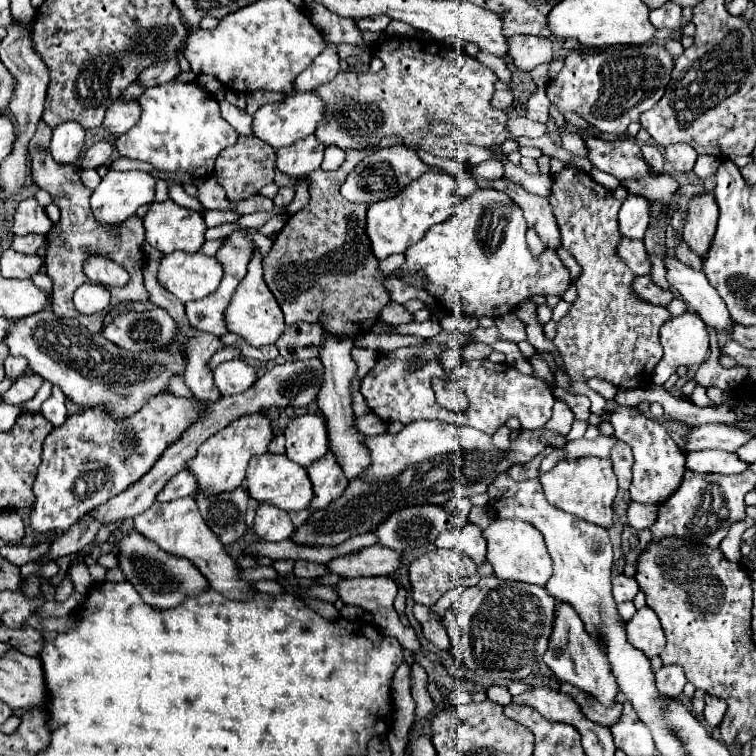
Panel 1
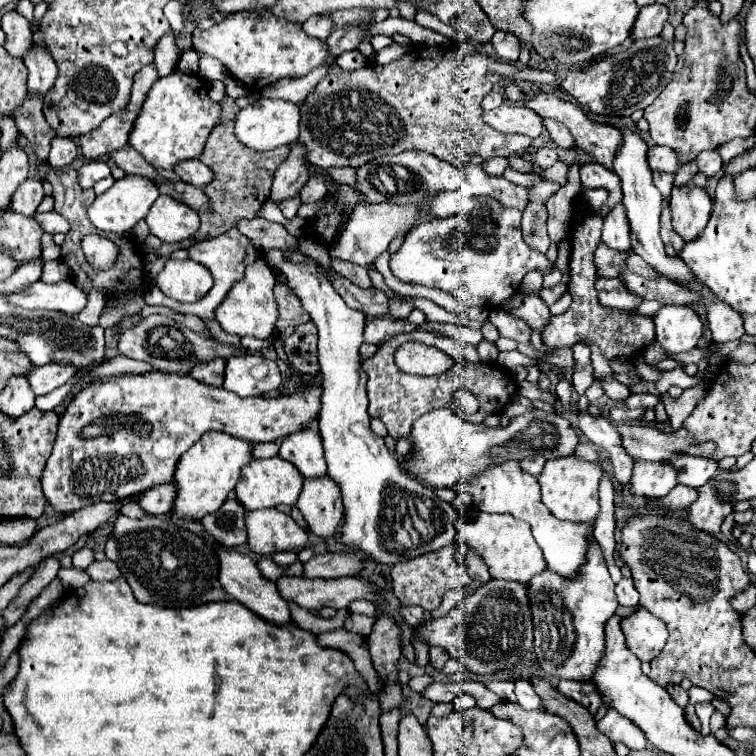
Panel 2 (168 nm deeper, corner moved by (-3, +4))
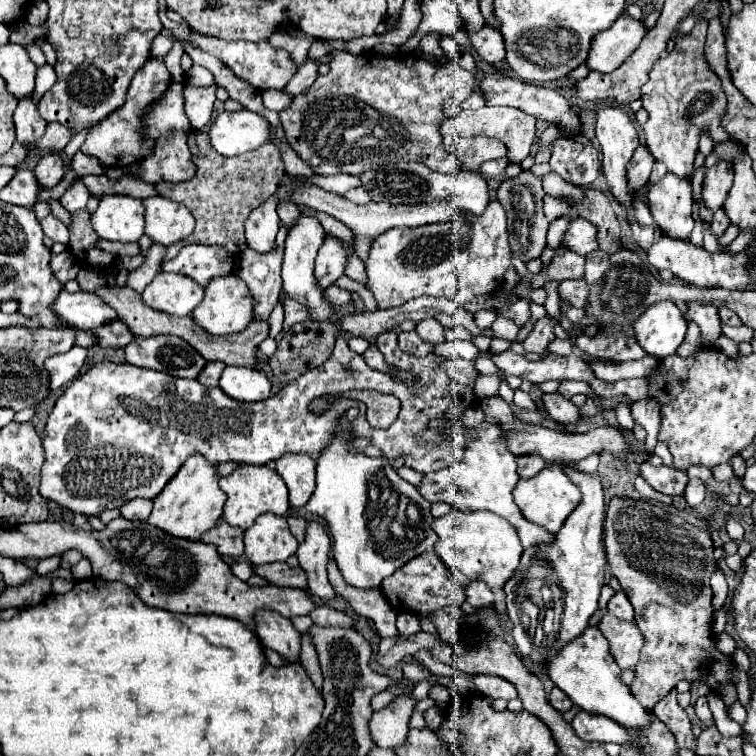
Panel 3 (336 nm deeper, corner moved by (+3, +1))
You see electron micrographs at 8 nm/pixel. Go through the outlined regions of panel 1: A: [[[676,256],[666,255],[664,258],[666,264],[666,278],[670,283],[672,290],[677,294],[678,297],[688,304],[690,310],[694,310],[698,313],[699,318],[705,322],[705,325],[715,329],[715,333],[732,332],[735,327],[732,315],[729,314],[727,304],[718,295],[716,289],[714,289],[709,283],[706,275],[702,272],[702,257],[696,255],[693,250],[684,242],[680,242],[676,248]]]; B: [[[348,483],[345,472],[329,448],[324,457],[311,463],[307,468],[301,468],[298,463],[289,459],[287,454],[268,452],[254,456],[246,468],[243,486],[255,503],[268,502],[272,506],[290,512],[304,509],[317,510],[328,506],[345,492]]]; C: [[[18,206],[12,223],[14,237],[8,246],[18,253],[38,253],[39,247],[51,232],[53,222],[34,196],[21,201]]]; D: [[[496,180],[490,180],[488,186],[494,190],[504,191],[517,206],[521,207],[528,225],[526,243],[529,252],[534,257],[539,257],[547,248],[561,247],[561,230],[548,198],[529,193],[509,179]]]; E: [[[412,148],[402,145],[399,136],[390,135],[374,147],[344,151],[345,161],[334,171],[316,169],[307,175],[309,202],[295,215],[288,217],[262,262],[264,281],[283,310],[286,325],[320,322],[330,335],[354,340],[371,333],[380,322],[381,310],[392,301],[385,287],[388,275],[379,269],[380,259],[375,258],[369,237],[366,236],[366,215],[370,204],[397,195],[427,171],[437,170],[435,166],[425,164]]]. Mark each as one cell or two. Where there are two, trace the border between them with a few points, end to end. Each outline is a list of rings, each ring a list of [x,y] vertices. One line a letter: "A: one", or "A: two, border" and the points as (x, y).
A: two, border (675, 257), (688, 265), (701, 271)
B: two, border (306, 468), (305, 470), (312, 484), (313, 492), (309, 504), (310, 508)
C: two, border (14, 235), (35, 232), (46, 236)
D: two, border (528, 228), (531, 227), (547, 247)
E: two, border (401, 145), (384, 146), (365, 156), (341, 184), (340, 192), (349, 201), (369, 204)

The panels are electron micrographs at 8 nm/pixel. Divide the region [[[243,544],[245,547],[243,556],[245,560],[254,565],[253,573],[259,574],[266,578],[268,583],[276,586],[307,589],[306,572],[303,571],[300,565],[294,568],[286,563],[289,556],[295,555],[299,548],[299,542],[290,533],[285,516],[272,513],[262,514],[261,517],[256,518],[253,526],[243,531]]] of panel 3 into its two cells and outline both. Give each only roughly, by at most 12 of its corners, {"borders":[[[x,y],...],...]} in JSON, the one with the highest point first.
{"borders":[[[262,514],[243,531],[254,566],[286,562],[299,548],[285,516]],[[286,562],[253,567],[268,583],[307,589],[306,572]]]}

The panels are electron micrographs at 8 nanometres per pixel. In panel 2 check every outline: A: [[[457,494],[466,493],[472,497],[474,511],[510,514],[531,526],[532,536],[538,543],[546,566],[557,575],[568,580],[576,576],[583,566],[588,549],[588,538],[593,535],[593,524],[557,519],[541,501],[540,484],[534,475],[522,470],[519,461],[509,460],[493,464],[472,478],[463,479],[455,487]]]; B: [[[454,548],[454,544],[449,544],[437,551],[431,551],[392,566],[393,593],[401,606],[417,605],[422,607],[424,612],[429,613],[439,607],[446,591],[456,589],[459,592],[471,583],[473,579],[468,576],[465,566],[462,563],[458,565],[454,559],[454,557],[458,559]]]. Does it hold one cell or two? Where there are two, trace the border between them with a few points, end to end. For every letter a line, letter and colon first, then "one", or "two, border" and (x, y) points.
A: one
B: one

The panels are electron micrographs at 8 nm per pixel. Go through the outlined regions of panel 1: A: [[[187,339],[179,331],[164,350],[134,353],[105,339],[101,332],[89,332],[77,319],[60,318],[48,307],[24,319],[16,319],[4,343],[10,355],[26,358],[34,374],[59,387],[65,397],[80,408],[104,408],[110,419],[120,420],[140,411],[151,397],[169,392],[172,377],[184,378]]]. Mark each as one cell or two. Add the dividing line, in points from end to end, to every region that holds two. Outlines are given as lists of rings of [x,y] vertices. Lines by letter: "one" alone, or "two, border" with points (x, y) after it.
A: one

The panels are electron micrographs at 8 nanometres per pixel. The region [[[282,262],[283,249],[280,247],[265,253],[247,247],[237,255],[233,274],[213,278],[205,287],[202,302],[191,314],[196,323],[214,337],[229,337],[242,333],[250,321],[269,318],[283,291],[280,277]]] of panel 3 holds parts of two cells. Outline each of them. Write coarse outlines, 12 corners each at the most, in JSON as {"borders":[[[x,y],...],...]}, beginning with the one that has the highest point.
{"borders":[[[283,249],[237,255],[234,273],[267,319],[282,292]],[[237,274],[210,280],[191,315],[214,337],[242,333],[255,300]]]}

